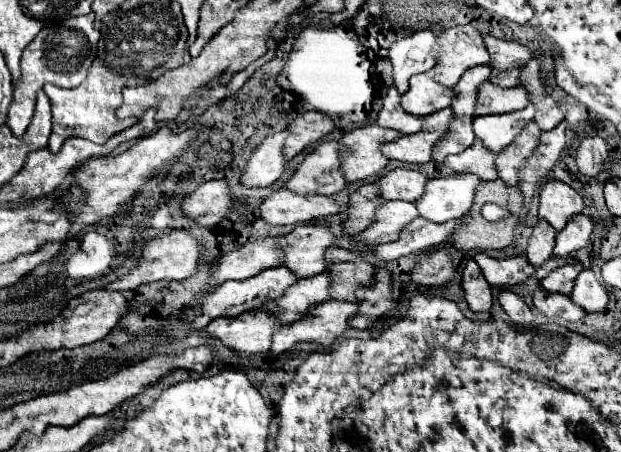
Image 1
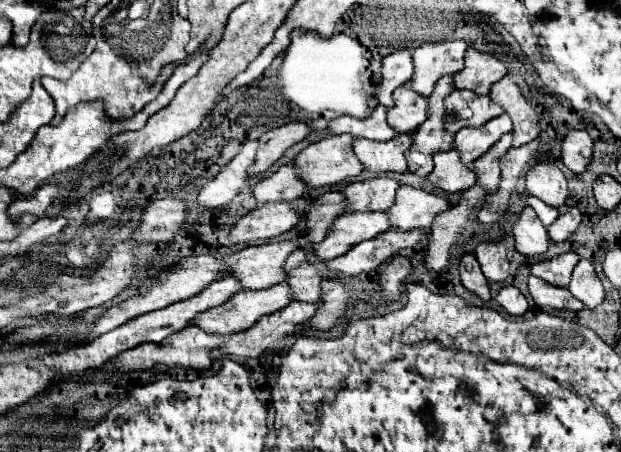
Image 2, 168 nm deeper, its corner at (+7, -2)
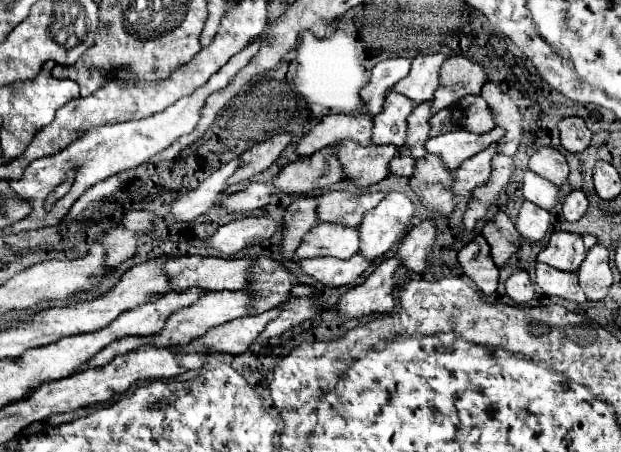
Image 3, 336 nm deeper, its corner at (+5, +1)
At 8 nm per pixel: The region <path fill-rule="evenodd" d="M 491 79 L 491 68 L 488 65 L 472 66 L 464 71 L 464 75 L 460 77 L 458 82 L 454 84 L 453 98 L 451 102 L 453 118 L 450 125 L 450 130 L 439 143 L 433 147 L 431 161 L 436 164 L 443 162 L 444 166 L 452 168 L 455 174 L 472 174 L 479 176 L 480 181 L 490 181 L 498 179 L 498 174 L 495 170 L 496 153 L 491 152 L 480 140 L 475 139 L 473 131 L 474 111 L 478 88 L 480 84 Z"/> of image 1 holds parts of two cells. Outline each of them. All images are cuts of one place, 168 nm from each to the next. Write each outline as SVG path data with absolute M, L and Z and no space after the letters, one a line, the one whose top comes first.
M488 65L472 66L454 84L450 130L433 147L431 161L440 164L448 155L460 154L474 143L474 111L480 84L491 79Z
M475 139L474 143L460 154L448 155L444 158L444 166L452 168L455 174L472 174L479 176L480 181L498 179L495 170L496 153L491 152L480 140Z

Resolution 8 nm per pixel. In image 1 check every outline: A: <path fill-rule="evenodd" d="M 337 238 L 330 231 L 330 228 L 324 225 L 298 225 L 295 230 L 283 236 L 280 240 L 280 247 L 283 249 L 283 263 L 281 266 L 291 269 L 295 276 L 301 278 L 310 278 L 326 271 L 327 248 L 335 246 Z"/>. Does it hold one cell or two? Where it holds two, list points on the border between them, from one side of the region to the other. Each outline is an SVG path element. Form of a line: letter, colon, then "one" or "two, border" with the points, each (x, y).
A: one

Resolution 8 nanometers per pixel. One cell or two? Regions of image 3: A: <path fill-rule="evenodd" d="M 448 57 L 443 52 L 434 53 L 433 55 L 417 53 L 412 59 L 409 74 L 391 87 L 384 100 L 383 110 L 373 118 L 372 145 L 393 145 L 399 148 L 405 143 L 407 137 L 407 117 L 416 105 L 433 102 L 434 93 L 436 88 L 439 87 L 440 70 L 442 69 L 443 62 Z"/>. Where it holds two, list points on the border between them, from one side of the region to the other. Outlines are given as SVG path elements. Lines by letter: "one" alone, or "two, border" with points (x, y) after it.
A: two, border (390, 91), (404, 94), (416, 104)

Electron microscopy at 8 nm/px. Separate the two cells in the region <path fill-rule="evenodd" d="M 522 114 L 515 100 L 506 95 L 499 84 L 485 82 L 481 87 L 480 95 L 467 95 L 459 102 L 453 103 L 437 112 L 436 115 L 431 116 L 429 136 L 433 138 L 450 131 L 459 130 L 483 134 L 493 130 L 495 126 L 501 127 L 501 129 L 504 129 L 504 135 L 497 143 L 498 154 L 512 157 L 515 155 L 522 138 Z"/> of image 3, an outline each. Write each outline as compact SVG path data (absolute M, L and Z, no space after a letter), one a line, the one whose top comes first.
M485 82L481 87L480 97L487 102L496 127L504 129L503 138L497 143L498 154L512 157L515 155L522 138L522 112L518 104L499 84Z
M467 95L459 102L437 112L429 120L430 138L450 131L468 131L470 133L487 133L496 126L487 102L480 95Z

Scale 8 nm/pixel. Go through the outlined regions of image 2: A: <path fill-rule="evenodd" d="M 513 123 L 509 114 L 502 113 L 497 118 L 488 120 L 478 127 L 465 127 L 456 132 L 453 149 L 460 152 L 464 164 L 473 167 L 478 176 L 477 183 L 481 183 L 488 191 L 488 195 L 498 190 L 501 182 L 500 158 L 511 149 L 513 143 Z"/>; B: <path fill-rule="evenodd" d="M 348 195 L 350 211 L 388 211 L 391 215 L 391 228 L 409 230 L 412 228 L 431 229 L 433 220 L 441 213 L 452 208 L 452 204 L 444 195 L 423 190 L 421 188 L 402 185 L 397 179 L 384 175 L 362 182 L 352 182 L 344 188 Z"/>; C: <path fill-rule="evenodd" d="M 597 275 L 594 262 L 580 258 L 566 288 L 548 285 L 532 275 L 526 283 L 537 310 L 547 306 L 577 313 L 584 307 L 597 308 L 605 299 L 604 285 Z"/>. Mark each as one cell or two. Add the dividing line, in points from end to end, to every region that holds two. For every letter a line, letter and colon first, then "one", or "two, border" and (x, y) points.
A: two, border (511, 132), (506, 132), (470, 165)
B: two, border (402, 185), (396, 191), (395, 199), (388, 208), (388, 211)
C: two, border (566, 286), (575, 297), (584, 306)

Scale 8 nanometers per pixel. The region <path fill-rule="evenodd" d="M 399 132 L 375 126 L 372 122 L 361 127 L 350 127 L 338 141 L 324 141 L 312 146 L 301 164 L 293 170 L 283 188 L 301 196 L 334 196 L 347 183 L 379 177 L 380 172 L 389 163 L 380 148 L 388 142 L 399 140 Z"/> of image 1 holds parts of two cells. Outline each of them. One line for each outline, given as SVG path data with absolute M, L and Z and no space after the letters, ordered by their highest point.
M372 122L361 127L350 127L337 141L344 147L340 155L340 169L345 182L377 179L389 163L380 148L400 137L399 132L375 126Z
M337 141L312 146L282 187L301 196L334 196L347 185L340 169L343 149Z

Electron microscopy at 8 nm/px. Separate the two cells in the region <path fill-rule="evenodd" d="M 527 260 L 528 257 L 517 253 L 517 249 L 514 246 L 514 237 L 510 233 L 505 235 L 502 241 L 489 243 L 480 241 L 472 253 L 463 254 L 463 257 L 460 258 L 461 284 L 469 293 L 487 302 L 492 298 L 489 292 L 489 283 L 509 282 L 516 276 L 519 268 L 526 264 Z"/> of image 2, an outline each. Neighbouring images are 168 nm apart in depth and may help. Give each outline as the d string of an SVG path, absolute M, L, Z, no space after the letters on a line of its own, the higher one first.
M510 233L505 235L502 241L480 241L473 253L488 283L509 282L528 260L528 257L517 253L514 237Z
M475 253L463 254L463 257L460 258L459 271L461 284L469 293L474 294L484 302L492 298L488 280L483 276Z

